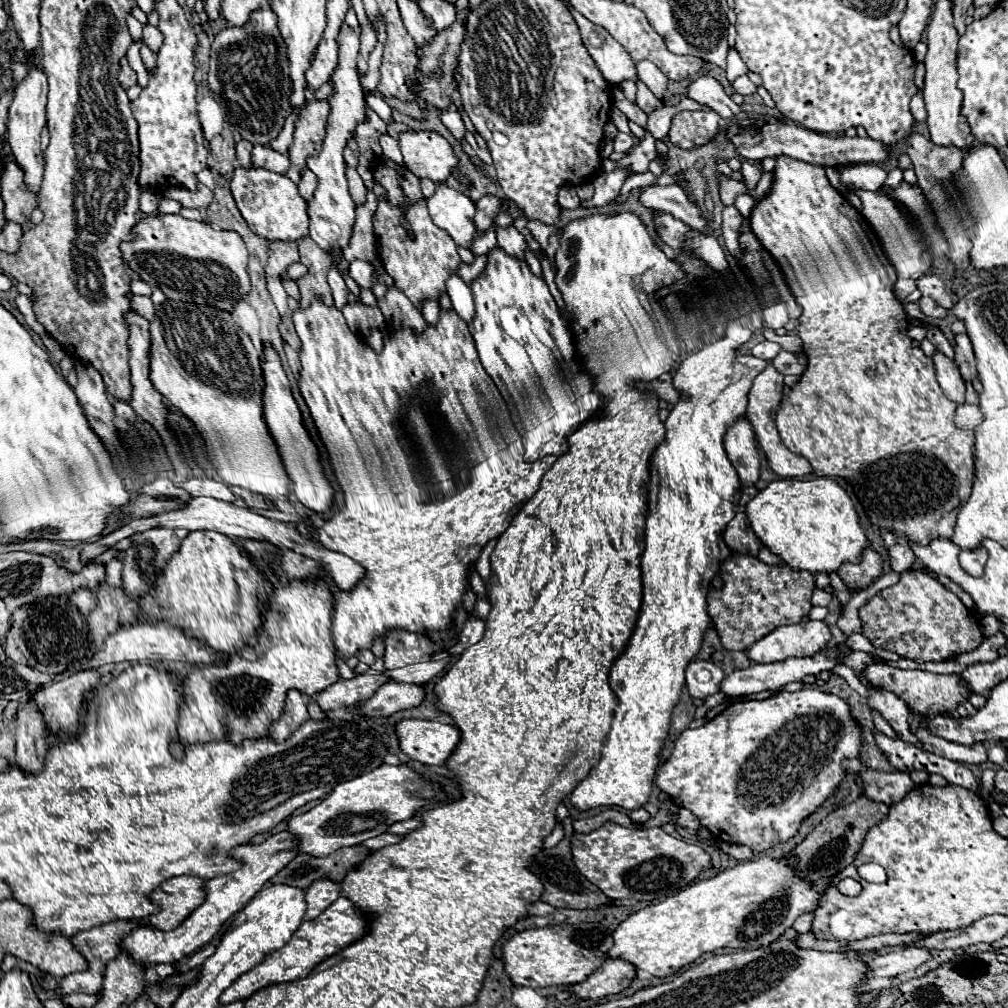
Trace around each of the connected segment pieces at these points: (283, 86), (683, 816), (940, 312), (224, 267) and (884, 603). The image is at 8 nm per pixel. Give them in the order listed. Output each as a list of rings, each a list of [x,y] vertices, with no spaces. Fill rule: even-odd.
[[[257,9],[251,13],[249,21],[243,27],[227,27],[217,33],[211,45],[211,65],[209,65],[209,89],[215,93],[217,101],[227,111],[229,123],[241,133],[243,139],[255,143],[269,143],[277,137],[283,127],[285,115],[291,111],[289,93],[293,85],[289,81],[289,55],[285,53],[285,41],[277,29],[277,15],[273,9]]]
[[[681,809],[681,811],[679,811],[679,815],[677,815],[675,825],[683,827],[683,829],[697,829],[701,823],[699,823],[699,819],[697,819],[697,817],[695,817],[691,811]]]
[[[921,297],[919,301],[919,307],[921,307],[921,311],[927,315],[927,317],[933,317],[933,319],[941,319],[941,317],[945,317],[947,315],[947,311],[943,309],[943,307],[939,307],[931,297]]]
[[[145,215],[133,227],[133,239],[121,243],[123,261],[151,287],[159,287],[167,299],[205,303],[217,309],[227,311],[241,297],[249,293],[249,275],[247,275],[247,249],[243,239],[235,231],[215,231],[211,225],[201,221],[191,221],[181,215]]]
[[[905,571],[897,585],[879,591],[859,609],[863,635],[877,647],[917,663],[947,661],[953,655],[975,651],[985,639],[977,617],[961,599],[921,571]]]

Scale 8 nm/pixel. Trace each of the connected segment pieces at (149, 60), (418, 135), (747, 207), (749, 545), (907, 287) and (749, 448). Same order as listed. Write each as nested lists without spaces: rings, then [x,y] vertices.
[[[143,45],[143,47],[141,47],[141,59],[143,59],[147,71],[153,73],[153,71],[155,71],[155,65],[157,65],[157,53],[153,53],[147,45]]]
[[[407,131],[399,135],[399,149],[403,155],[403,167],[415,177],[443,183],[455,169],[457,157],[451,145],[431,131]]]
[[[739,195],[739,197],[735,199],[735,207],[737,207],[737,211],[739,211],[743,217],[749,217],[749,215],[751,215],[753,205],[755,205],[755,199],[753,199],[751,195]]]
[[[737,513],[733,517],[733,521],[727,525],[723,539],[727,543],[727,547],[735,553],[747,553],[747,555],[757,555],[761,541],[757,539],[757,535],[753,533],[753,529],[747,523],[747,515],[745,513]]]
[[[897,279],[897,283],[895,283],[895,287],[893,287],[893,291],[895,291],[895,295],[897,295],[897,299],[903,303],[905,299],[907,299],[907,295],[909,293],[913,293],[917,287],[915,287],[915,281],[913,279]]]
[[[739,417],[725,433],[723,439],[729,461],[739,473],[743,487],[753,485],[759,479],[759,449],[755,443],[755,433],[745,417]]]

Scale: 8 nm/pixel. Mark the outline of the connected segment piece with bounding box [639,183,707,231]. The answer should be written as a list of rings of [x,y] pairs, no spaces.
[[[655,183],[655,185],[641,187],[639,201],[647,209],[671,213],[673,217],[677,217],[679,221],[687,223],[689,227],[693,227],[697,231],[705,229],[707,221],[699,217],[699,209],[687,201],[687,197],[685,197],[685,193],[683,193],[683,189],[679,185],[661,187],[661,185]]]

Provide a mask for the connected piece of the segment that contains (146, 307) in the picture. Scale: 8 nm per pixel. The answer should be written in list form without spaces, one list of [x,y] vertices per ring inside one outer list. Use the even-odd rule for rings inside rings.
[[[129,293],[129,301],[131,301],[131,307],[143,315],[147,321],[151,321],[155,317],[155,309],[153,309],[153,303],[149,297],[143,297],[143,295],[133,295]]]

